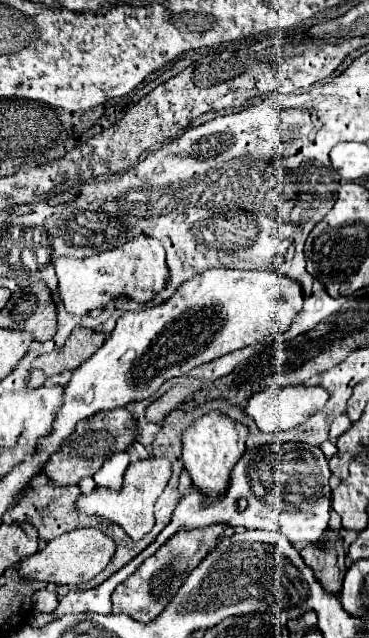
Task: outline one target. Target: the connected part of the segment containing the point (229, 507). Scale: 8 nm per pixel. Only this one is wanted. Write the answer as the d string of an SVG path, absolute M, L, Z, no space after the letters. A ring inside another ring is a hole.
M273 444L273 446L261 446L251 452L245 452L243 458L235 464L231 472L231 484L225 494L225 498L217 504L203 506L203 498L197 490L189 490L175 506L171 524L165 526L165 530L157 536L157 540L143 550L137 558L133 558L127 566L123 566L119 572L115 572L111 578L107 578L101 586L85 590L85 592L69 592L65 598L61 598L55 616L61 618L65 614L79 614L79 612L97 612L97 614L111 614L111 592L115 586L125 582L135 568L139 568L149 554L155 554L163 542L173 538L179 530L195 530L211 524L225 524L225 526L243 526L247 530L275 530L281 532L291 540L295 546L325 546L325 532L329 528L329 512L331 512L331 488L329 488L329 464L321 448L309 446L309 444ZM245 498L247 508L239 510L237 500Z

